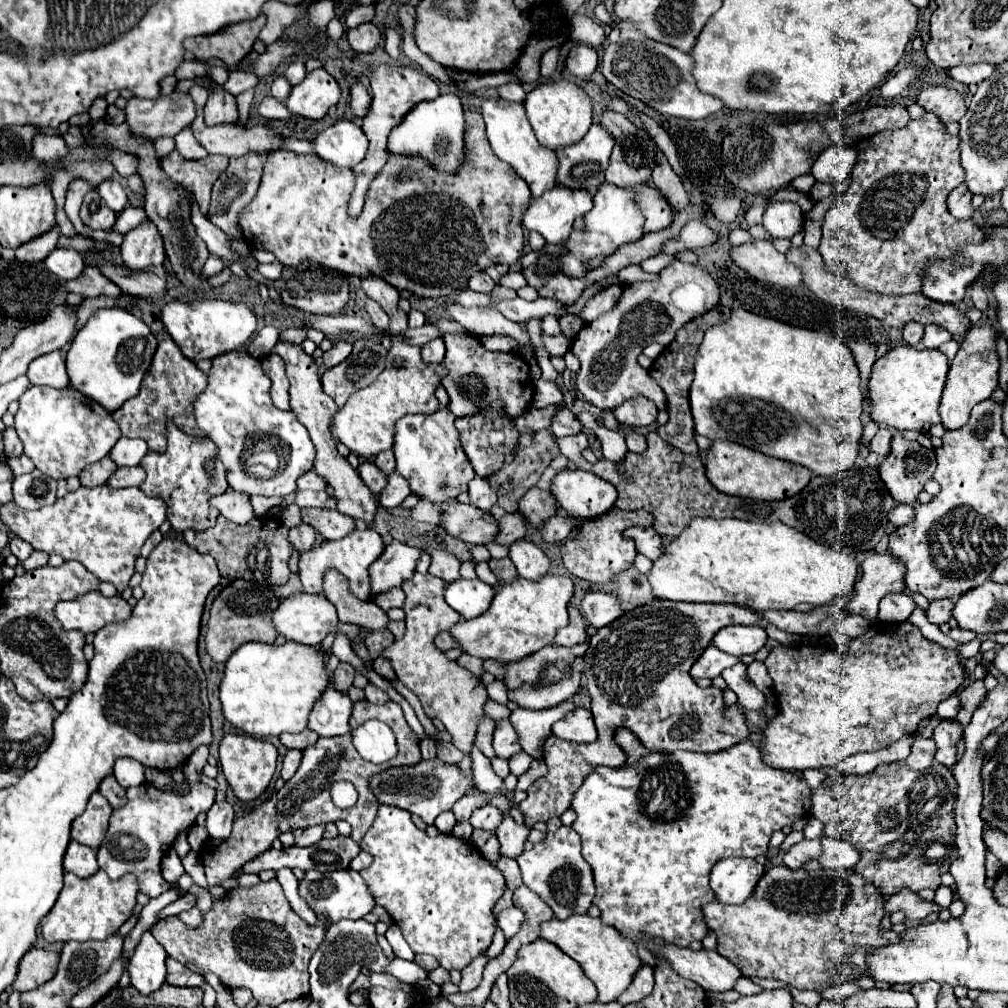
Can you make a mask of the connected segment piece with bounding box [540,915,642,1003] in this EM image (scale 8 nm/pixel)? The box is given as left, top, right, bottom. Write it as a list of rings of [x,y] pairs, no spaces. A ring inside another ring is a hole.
[[[572,915],[564,921],[550,919],[548,923],[542,923],[540,937],[550,943],[556,943],[566,955],[570,955],[574,961],[580,963],[582,971],[596,985],[598,1001],[602,1003],[616,1001],[622,995],[622,991],[632,983],[636,971],[642,967],[636,943],[620,935],[610,925],[602,923],[602,919],[594,919],[590,915]]]

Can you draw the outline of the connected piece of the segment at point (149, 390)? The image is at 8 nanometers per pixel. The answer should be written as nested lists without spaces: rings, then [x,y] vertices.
[[[160,329],[156,333],[158,349],[152,357],[152,365],[146,371],[142,379],[142,387],[136,397],[126,401],[118,411],[112,413],[114,421],[120,425],[120,431],[124,437],[140,437],[148,443],[150,451],[164,451],[166,449],[166,421],[172,419],[184,433],[194,437],[204,437],[204,433],[196,425],[194,417],[194,399],[206,389],[208,377],[182,355],[178,345],[172,341],[172,337]]]

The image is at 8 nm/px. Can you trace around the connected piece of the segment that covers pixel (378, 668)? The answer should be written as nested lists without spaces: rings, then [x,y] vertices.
[[[384,657],[374,659],[372,669],[374,669],[378,675],[382,675],[384,679],[394,679],[394,669],[392,669],[392,665],[388,663],[388,659],[384,659]]]

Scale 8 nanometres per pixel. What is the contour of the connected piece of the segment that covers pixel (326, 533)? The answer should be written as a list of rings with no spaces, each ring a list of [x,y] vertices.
[[[302,509],[300,511],[302,521],[308,523],[310,527],[314,527],[324,539],[334,541],[334,539],[342,539],[348,533],[352,533],[356,529],[356,523],[352,517],[338,513],[336,509],[328,511],[328,509]]]

